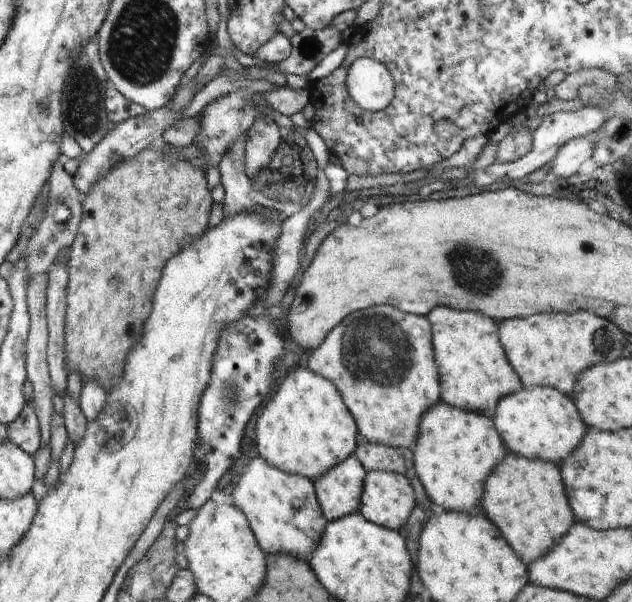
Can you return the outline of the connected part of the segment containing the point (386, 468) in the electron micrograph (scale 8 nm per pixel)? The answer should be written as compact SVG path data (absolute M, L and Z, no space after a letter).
M358 434L353 455L364 466L366 471L382 470L383 472L398 472L404 475L406 464L396 449L383 444L372 444Z

